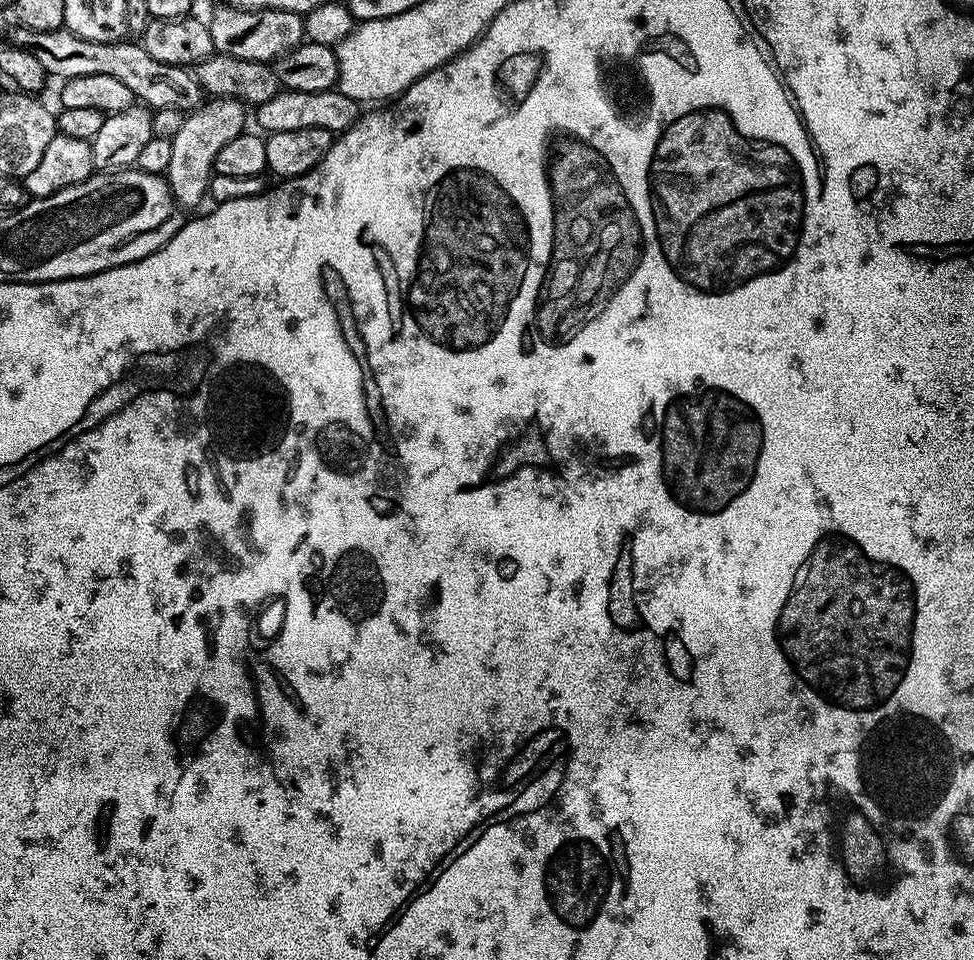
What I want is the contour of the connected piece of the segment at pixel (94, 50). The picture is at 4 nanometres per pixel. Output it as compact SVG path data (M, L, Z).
M13 27L11 43L18 48L30 50L38 62L49 74L49 77L67 78L81 76L82 74L110 74L110 78L118 78L118 82L130 86L141 105L149 109L177 108L189 113L193 108L200 107L202 103L202 89L196 81L195 75L187 67L178 64L158 62L158 58L150 58L143 43L103 44L90 42L81 36L75 36L67 28L58 30L42 30L35 32L29 28Z

